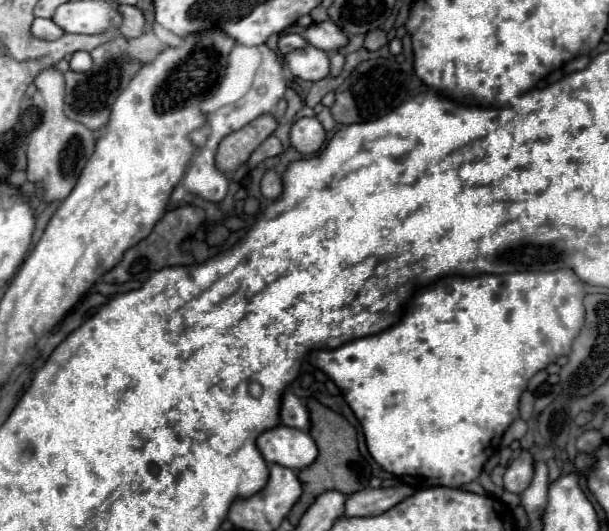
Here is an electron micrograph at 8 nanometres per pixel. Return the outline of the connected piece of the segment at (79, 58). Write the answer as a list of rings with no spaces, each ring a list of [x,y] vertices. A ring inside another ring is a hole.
[[[77,51],[77,53],[73,53],[73,57],[71,57],[71,71],[87,71],[87,69],[91,69],[91,57],[89,57],[89,53],[87,51]]]

